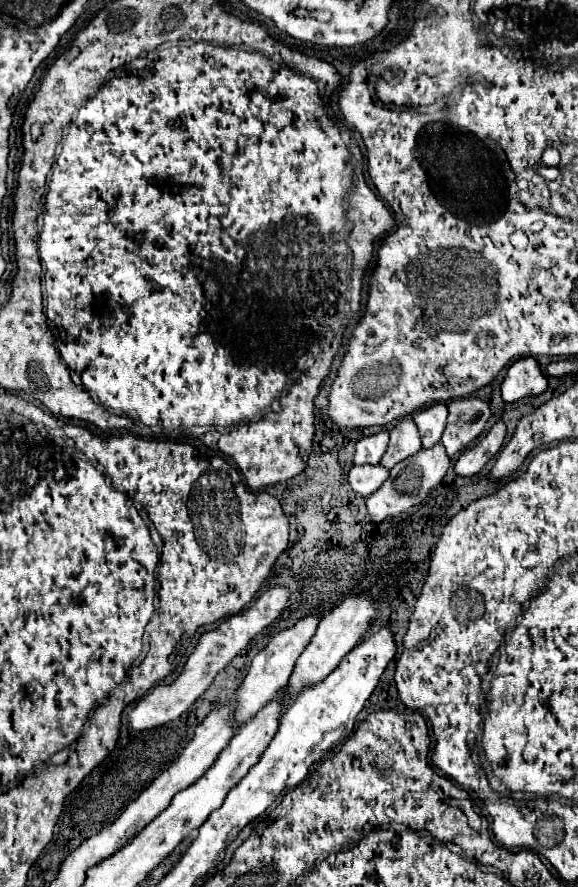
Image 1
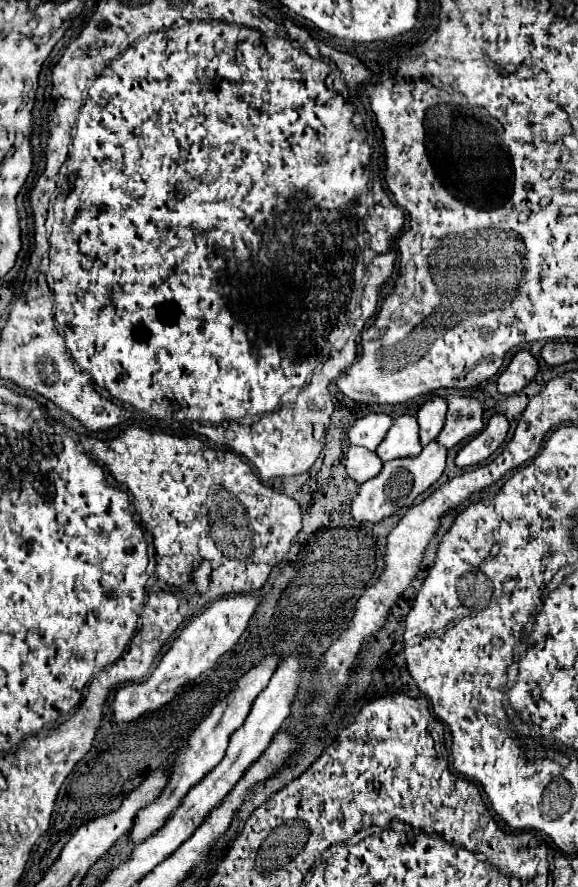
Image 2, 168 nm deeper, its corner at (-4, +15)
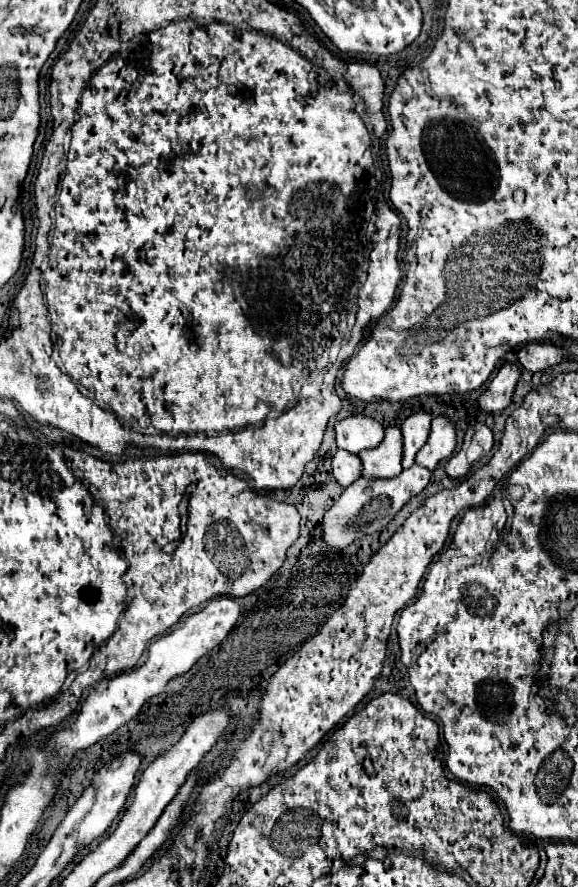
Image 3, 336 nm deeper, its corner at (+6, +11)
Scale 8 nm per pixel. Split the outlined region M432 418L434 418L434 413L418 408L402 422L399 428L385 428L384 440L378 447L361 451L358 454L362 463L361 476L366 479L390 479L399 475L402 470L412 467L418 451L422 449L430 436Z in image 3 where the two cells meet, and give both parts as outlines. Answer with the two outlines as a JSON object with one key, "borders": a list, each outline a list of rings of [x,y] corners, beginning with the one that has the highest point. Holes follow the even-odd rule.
{"borders":[[[[418,408],[400,425],[403,444],[403,470],[409,469],[415,464],[418,451],[422,449],[430,436],[432,418],[434,418],[434,413],[425,412]]],[[[398,427],[385,428],[384,440],[378,447],[361,451],[361,476],[366,479],[390,479],[402,472],[402,432]]]]}

